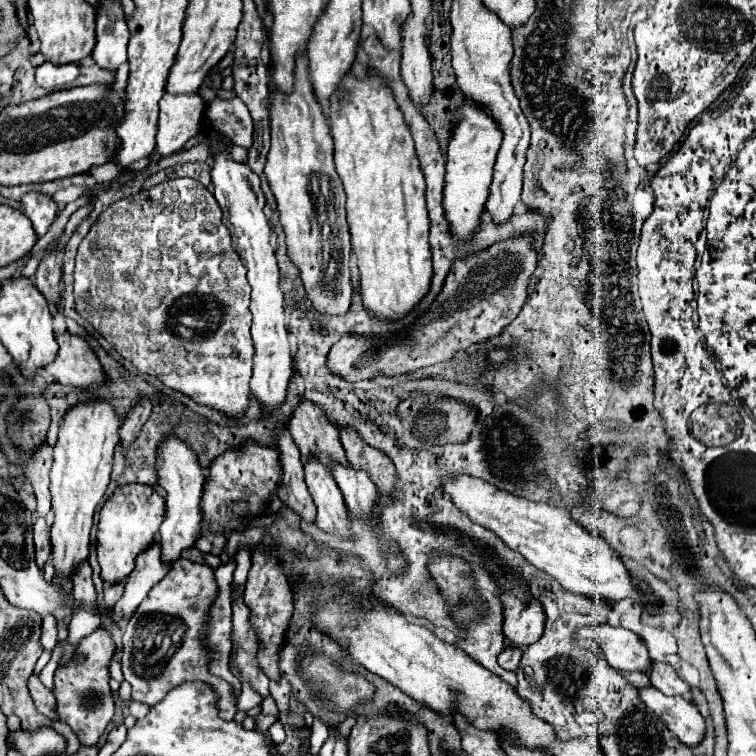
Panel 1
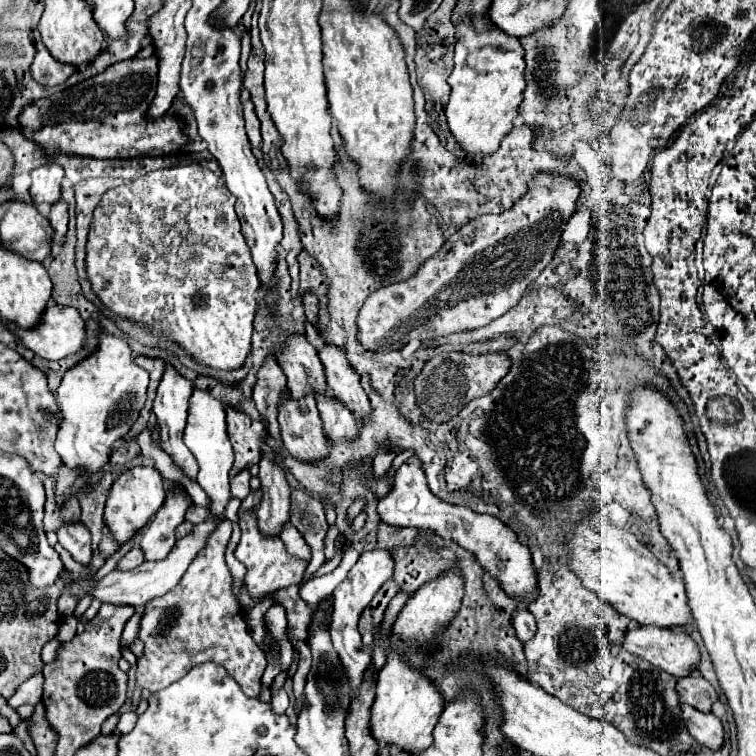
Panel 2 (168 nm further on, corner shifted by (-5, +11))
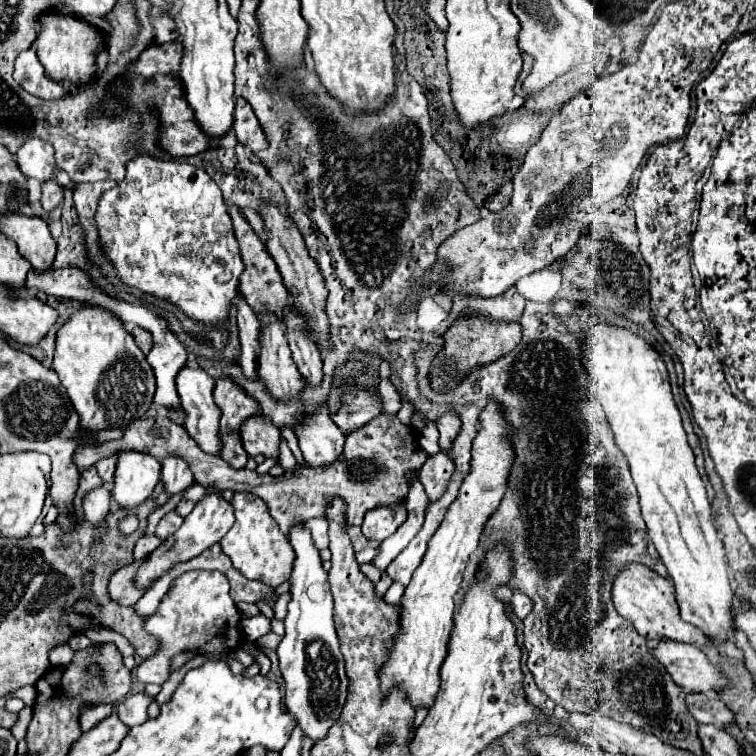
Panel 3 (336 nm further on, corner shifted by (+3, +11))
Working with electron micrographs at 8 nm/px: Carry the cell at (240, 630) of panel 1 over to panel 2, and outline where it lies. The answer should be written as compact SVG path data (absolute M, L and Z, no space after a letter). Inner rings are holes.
M249 509L241 515L239 519L241 525L241 541L235 549L235 557L247 567L247 575L245 575L245 589L249 593L251 599L265 599L269 593L281 589L281 587L289 587L295 585L303 579L303 571L307 567L307 561L299 561L295 557L291 557L285 551L283 541L279 539L265 539L261 537L259 529L257 529L257 517L255 511Z

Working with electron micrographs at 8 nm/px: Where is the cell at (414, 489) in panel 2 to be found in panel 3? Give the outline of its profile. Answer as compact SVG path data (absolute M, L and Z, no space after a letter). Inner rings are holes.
M395 505L395 507L375 507L371 513L365 513L363 521L363 535L371 541L383 541L391 537L399 525L407 519L407 509L405 505Z

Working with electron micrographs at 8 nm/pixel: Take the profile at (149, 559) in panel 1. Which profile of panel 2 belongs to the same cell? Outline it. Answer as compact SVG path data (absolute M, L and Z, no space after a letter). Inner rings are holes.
M183 493L167 495L165 505L157 511L153 521L147 525L139 547L145 553L145 561L163 561L167 553L175 547L175 529L183 523L183 515L187 511L189 503L183 497Z

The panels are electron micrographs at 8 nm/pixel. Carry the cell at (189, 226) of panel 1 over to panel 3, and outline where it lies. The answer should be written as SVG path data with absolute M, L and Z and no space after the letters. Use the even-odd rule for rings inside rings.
M137 153L137 157L133 157L125 167L125 179L103 193L95 215L101 243L107 257L115 263L121 281L177 303L189 317L201 321L205 327L225 325L239 287L239 275L243 273L243 261L221 189L213 183L205 169L173 159L161 161L145 153Z

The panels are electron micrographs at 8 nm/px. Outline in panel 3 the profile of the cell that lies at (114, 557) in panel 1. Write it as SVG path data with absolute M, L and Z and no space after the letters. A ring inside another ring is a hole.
M119 451L115 457L117 471L111 495L119 507L131 509L153 493L161 475L161 463L149 453L139 451Z

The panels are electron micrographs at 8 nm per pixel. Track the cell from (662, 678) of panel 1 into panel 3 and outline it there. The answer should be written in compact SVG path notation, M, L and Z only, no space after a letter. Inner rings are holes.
M705 693L687 695L687 707L697 719L697 723L711 723L719 727L735 723L735 717L727 709L727 705L719 699L709 699Z

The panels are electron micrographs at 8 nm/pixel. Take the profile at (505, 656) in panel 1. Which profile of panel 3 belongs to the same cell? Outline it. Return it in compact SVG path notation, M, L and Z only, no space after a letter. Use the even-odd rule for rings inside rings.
M521 591L513 593L511 605L513 605L513 613L517 613L519 619L525 619L525 615L533 609L533 601L525 593L521 593Z

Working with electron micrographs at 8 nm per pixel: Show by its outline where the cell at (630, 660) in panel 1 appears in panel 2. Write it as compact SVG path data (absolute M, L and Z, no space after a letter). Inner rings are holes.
M637 625L635 629L627 629L627 633L623 637L623 647L631 655L649 661L651 665L671 673L673 677L683 677L683 675L691 673L699 663L699 647L689 635L671 633L671 631L655 627L655 625Z

